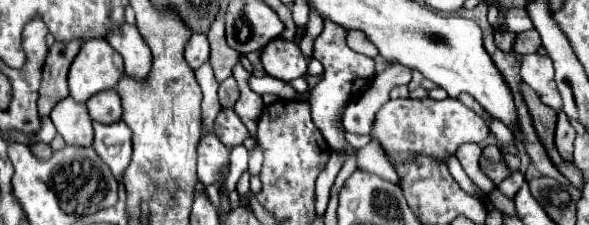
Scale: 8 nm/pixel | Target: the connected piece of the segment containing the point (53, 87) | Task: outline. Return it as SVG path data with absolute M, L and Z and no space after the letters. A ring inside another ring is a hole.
M55 42L49 48L47 62L43 66L43 82L39 88L39 114L41 116L49 116L53 106L69 96L67 72L77 52L79 52L79 42L71 42L71 44Z

